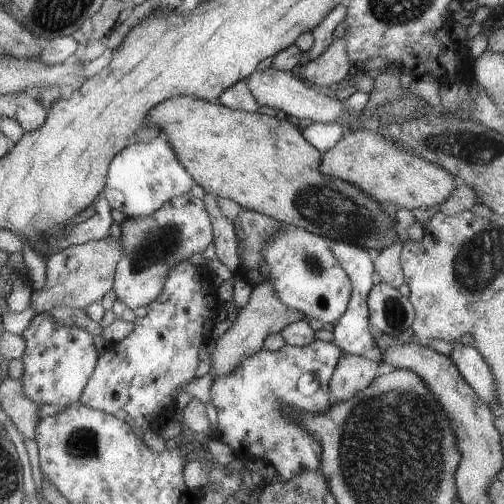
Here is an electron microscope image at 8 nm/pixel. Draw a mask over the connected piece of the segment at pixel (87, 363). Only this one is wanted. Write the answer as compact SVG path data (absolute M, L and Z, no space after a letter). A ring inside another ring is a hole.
M37 313L21 335L26 343L26 352L21 358L24 372L20 378L24 394L38 406L53 404L58 409L64 409L79 402L82 391L90 380L90 375L95 371L99 357L94 347L93 336L81 327L58 324L48 313Z

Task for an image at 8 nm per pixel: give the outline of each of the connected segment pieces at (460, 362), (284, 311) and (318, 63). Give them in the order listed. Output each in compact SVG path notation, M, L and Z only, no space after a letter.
M460 340L452 342L453 349L448 356L454 361L464 380L486 404L498 401L493 372L480 351L472 345L464 345Z
M268 278L252 286L248 303L237 309L235 316L236 319L231 326L223 326L217 332L216 346L211 354L211 370L209 371L214 379L218 375L228 374L245 358L262 350L264 339L270 333L280 333L285 326L304 318L299 310L290 308L277 297Z
M335 38L320 56L301 66L302 80L318 86L332 86L348 78L356 67L347 53L347 38Z

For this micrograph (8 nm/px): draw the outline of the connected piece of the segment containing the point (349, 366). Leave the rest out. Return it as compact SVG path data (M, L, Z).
M343 352L329 382L331 404L348 400L366 388L377 377L378 365L364 355Z

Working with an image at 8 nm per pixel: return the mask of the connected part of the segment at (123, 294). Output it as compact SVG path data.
M191 193L175 196L145 217L127 217L121 223L123 253L115 270L114 292L131 309L147 307L161 294L167 274L182 261L203 253L214 240L206 205Z

